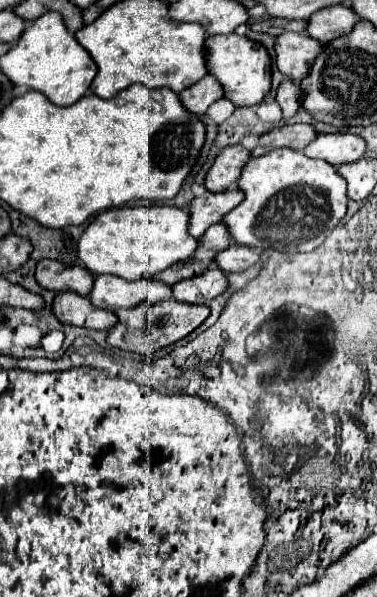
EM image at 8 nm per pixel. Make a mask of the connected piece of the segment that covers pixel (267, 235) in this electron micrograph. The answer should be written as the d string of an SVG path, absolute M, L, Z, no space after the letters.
M280 147L262 157L252 157L238 185L244 191L244 201L224 217L224 223L240 245L256 247L258 241L272 247L280 241L314 249L346 215L344 177L328 161L310 159L300 149Z

